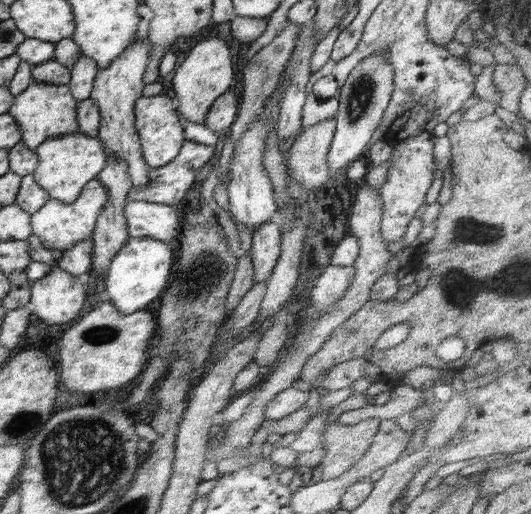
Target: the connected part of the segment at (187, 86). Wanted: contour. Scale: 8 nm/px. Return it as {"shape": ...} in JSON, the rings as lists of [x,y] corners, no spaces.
{"shape":[[[208,36],[200,39],[189,50],[181,66],[175,71],[172,84],[176,96],[180,100],[178,113],[193,123],[204,123],[205,115],[209,113],[214,101],[231,87],[235,81],[235,69],[231,61],[231,53],[227,43],[219,37]]]}

